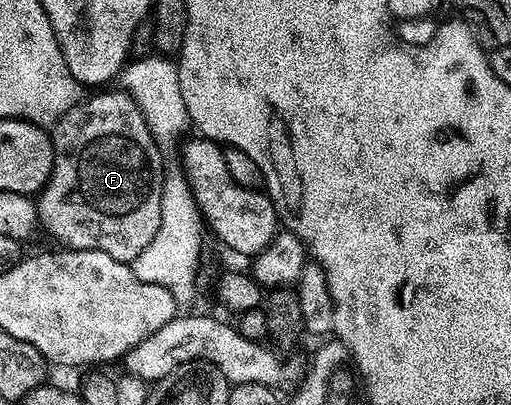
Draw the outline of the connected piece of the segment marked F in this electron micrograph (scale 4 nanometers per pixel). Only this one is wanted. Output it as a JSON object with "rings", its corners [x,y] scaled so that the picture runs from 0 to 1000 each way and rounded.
{"rings":[[[217,222],[188,225],[194,227],[188,237],[172,235],[104,309],[98,341],[108,398],[96,449],[72,484],[76,546],[133,615],[151,622],[190,617],[213,627],[213,637],[229,637],[239,652],[256,652],[299,595],[315,558],[323,393],[307,365],[270,252],[247,222],[209,225]]]}

